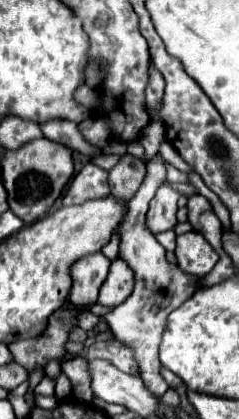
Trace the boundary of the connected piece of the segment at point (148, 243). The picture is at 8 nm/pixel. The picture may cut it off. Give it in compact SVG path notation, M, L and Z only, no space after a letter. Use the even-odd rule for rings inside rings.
M155 156L151 160L151 164L147 166L147 176L145 176L141 188L129 200L129 210L117 228L119 258L123 262L127 262L127 266L131 266L131 270L135 274L135 288L123 304L119 304L117 308L113 308L111 312L105 314L105 322L109 324L109 330L113 332L115 340L119 340L121 344L125 344L127 348L133 350L137 370L139 370L139 374L147 374L147 388L155 396L165 394L165 390L169 388L167 382L161 378L161 372L159 372L161 362L159 362L159 354L157 354L161 334L167 324L167 316L175 308L179 308L187 298L191 298L191 294L195 294L195 290L199 290L199 278L191 278L191 274L187 274L187 272L179 270L175 264L167 262L165 248L155 240L155 236L145 226L145 214L147 214L149 202L155 196L161 182L165 182L165 166L163 166L161 156Z

